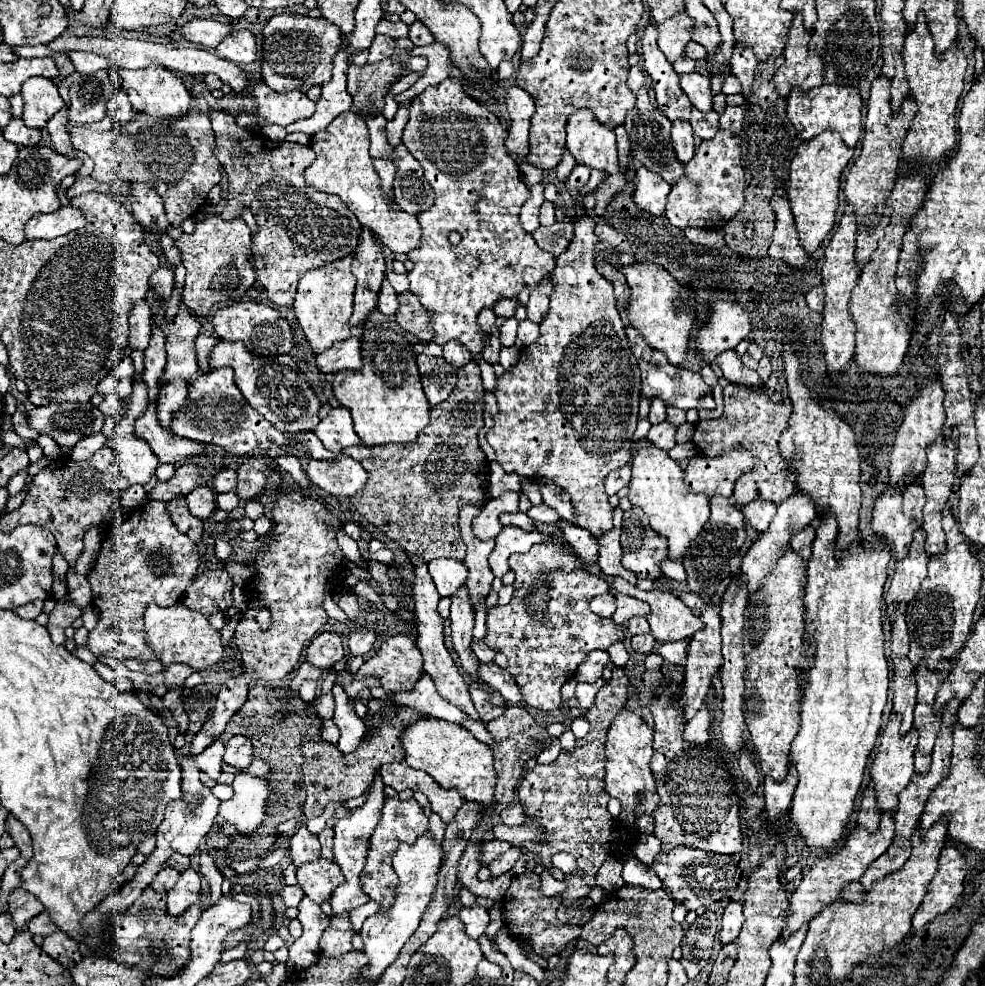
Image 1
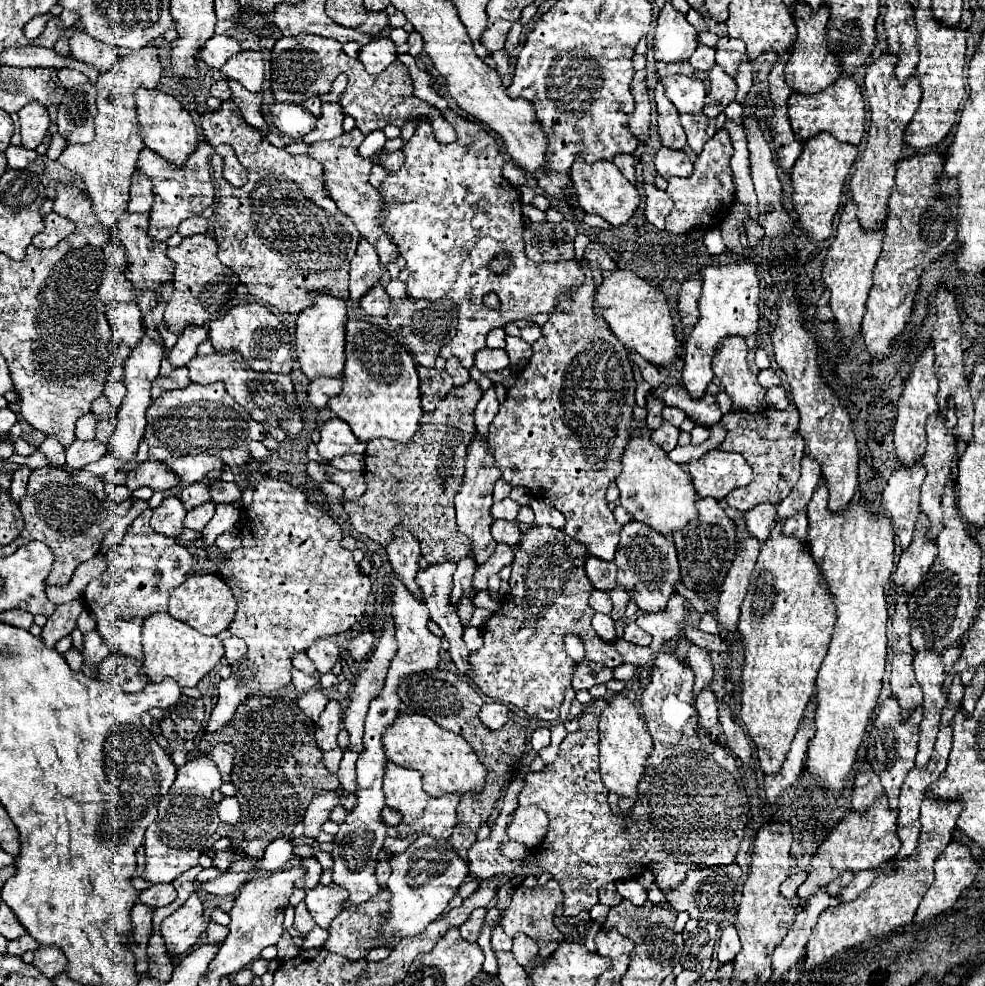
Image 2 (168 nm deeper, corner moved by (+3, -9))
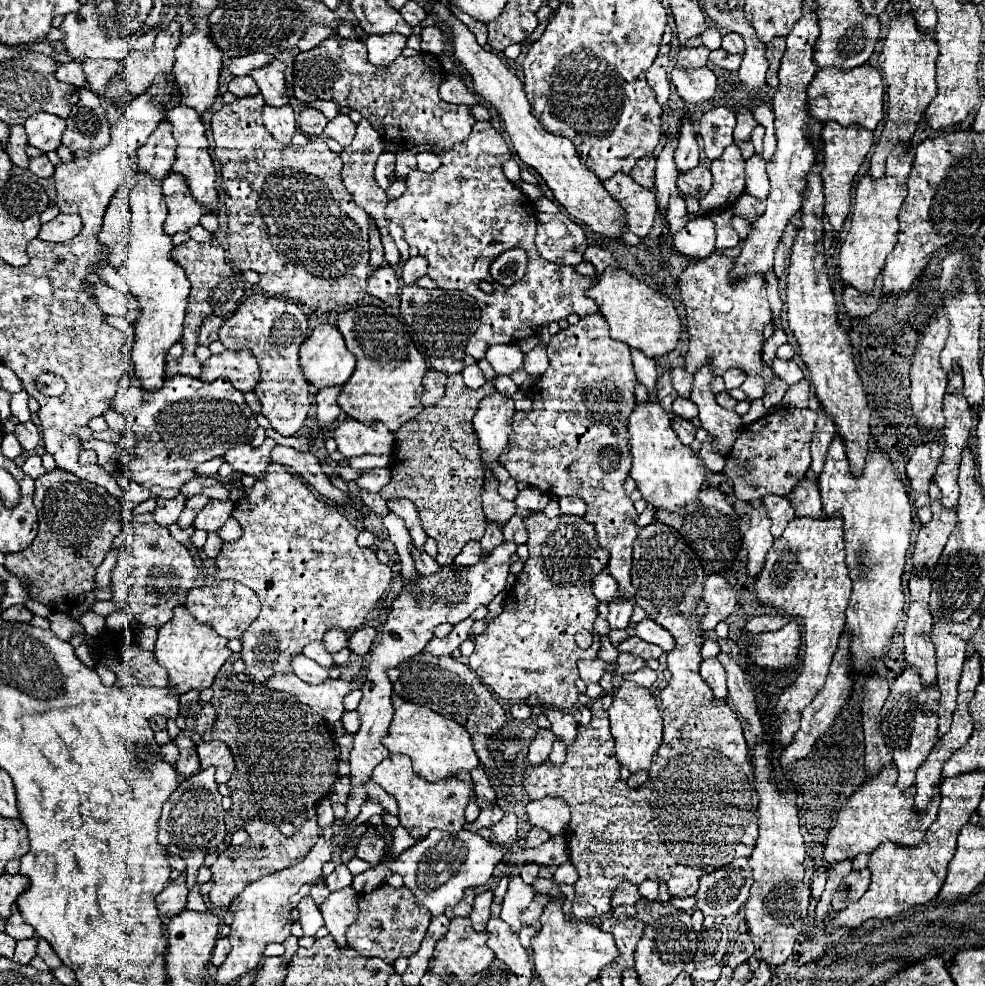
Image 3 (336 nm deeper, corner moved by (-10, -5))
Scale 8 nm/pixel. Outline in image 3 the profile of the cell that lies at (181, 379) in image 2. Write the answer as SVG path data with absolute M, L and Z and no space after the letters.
M189 240L181 246L175 246L171 252L173 260L179 262L179 266L185 270L189 282L191 282L191 294L189 294L189 304L187 304L187 314L185 314L185 324L183 324L183 346L185 346L182 357L178 359L169 359L167 362L167 378L182 374L199 378L202 370L202 364L194 356L196 347L198 346L199 328L201 322L215 312L215 302L217 304L227 304L231 302L233 308L239 306L239 300L243 298L243 290L245 290L245 278L243 274L239 274L237 270L233 270L227 260L225 260L225 252L221 248L221 244L217 240L205 244L205 242L195 242Z

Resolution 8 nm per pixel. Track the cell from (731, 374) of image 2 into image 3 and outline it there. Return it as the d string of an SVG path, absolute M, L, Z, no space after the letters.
M711 254L707 260L691 264L679 276L681 302L687 308L689 352L685 356L685 370L697 372L709 358L713 374L721 376L729 368L739 368L747 376L761 376L765 388L773 378L773 370L761 360L761 346L765 342L763 328L771 322L771 310L765 294L763 276L747 276L737 284L731 284L727 272L733 266L733 258L723 254Z

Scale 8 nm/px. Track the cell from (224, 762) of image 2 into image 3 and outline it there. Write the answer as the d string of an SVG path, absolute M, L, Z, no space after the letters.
M217 740L215 742L199 742L197 754L199 754L201 768L209 768L209 766L217 768L215 778L219 780L219 784L227 784L231 780L235 762L233 762L231 750L223 742L217 742Z

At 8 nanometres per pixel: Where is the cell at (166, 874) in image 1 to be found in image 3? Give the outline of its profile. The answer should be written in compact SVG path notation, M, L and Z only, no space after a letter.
M173 884L167 886L159 896L157 896L157 908L159 914L179 914L185 910L185 902L187 902L187 886L185 884Z

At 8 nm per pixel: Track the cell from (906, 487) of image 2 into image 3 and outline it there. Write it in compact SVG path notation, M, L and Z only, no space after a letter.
M939 440L925 442L915 448L915 454L907 462L907 480L909 480L909 496L913 498L913 506L919 508L919 522L927 524L931 520L929 510L929 486L935 476L943 454L943 444Z

